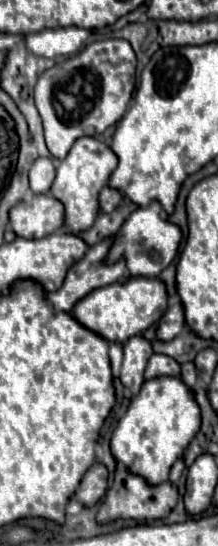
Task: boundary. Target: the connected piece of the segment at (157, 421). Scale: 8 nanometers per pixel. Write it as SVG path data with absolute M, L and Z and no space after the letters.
M179 378L147 380L141 392L131 400L129 410L119 420L111 436L111 452L117 462L129 466L133 474L141 474L149 486L165 482L171 466L185 452L189 442L199 432L201 414L189 388Z

